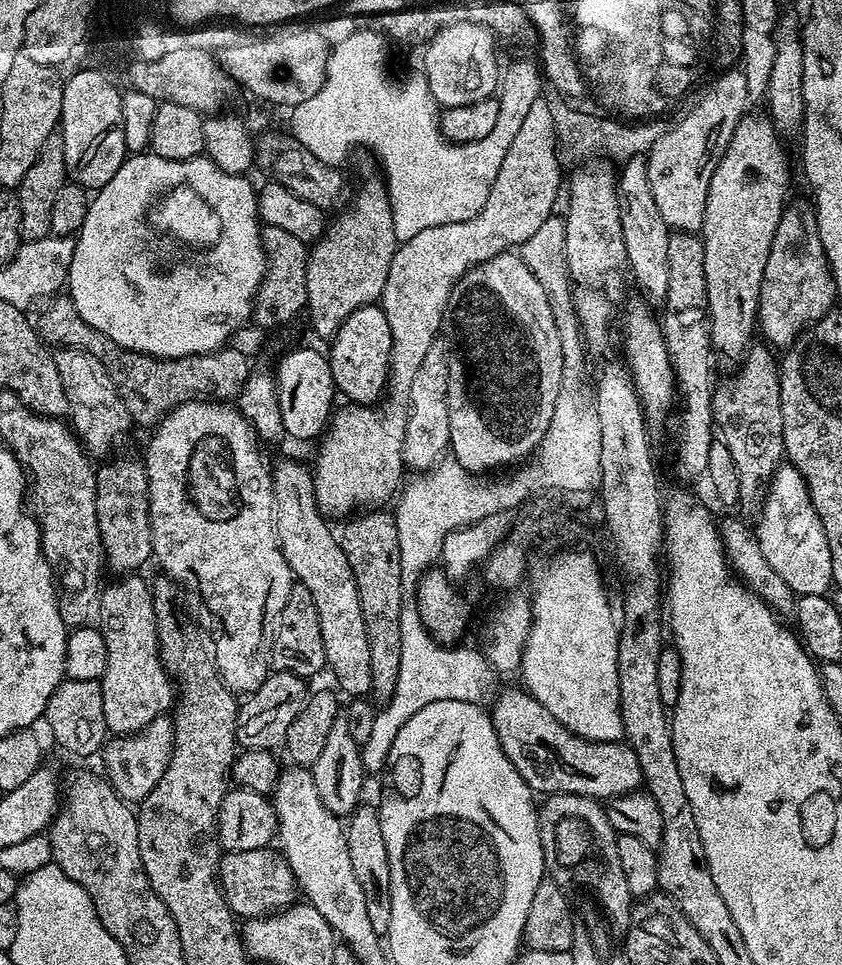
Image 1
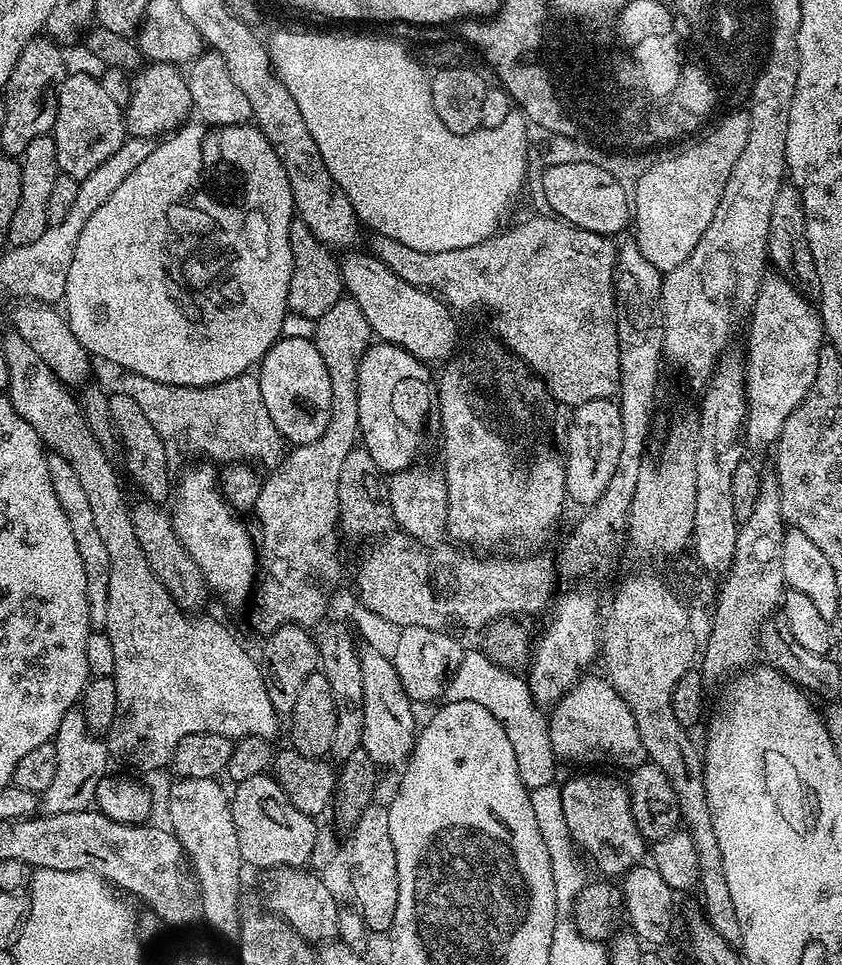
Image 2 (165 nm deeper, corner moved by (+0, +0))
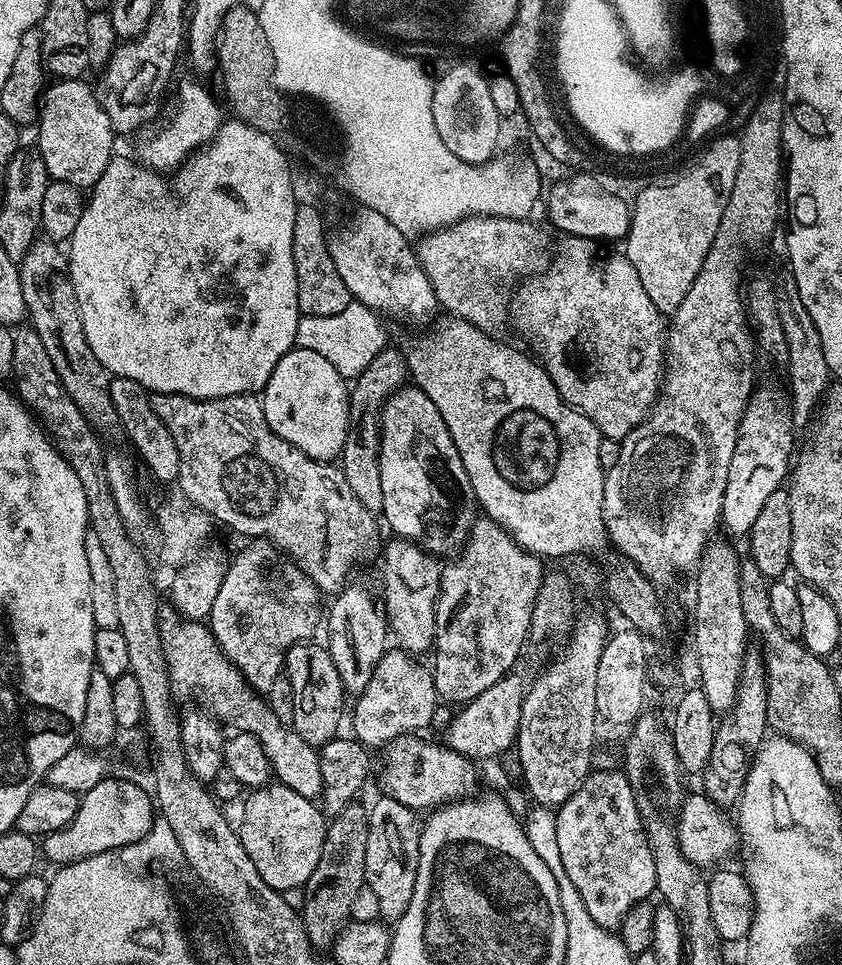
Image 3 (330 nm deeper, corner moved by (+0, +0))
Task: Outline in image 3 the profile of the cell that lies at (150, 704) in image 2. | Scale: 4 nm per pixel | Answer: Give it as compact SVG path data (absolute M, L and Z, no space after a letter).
M165 611L160 621L160 641L168 663L168 677L179 691L181 688L184 692L196 692L200 688L201 694L212 703L211 715L225 725L236 723L237 729L253 732L266 750L266 758L272 766L272 776L279 783L302 794L302 798L307 800L316 800L323 793L319 751L298 738L291 726L284 724L272 713L265 697L253 692L249 684L244 683L244 675L224 657L224 652L207 623L185 620L175 611Z

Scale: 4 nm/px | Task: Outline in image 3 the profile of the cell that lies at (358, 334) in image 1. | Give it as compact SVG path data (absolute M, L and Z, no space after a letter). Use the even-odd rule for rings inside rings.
M405 386L384 403L384 411L380 413L380 469L382 519L388 523L391 535L418 542L425 552L436 558L443 558L447 552L455 553L458 546L467 540L472 525L478 519L476 495L470 486L466 466L462 466L458 446L454 446L454 438L450 438L450 430L446 430L446 422L442 422L442 414L438 414L438 406L434 406L434 402L430 402L418 387ZM447 528L448 536L424 536L428 531L444 532Z

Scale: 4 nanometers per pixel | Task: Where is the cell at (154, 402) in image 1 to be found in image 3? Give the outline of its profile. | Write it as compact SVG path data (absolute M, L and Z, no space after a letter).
M154 392L151 393L150 399L154 414L158 414L158 418L162 418L162 422L166 422L166 430L170 430L170 434L178 446L178 454L180 455L178 488L184 491L184 496L188 499L185 501L191 507L211 514L219 523L221 520L226 527L233 528L236 532L241 532L242 535L248 536L247 538L263 538L275 545L279 551L281 548L288 555L285 557L291 563L295 564L300 571L306 572L311 580L317 582L328 580L329 593L335 594L341 592L346 587L349 583L347 572L355 566L356 559L359 558L360 551L364 548L364 543L372 536L372 520L374 520L374 516L373 513L362 506L362 502L358 502L358 498L354 498L354 490L350 490L343 472L340 471L335 463L310 458L302 450L295 448L290 442L278 438L278 434L274 434L274 430L270 430L270 426L266 422L264 405L255 395L249 394L246 396L214 398L213 400L195 400L189 396Z

